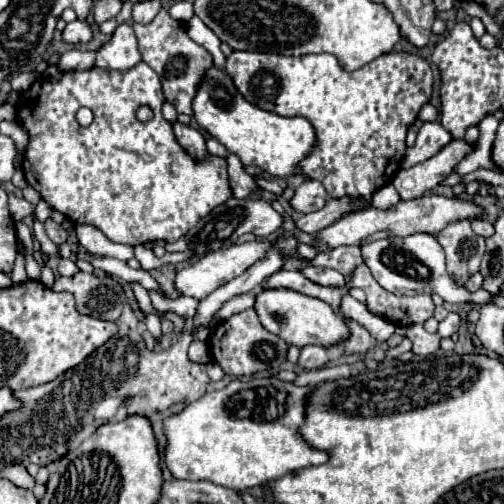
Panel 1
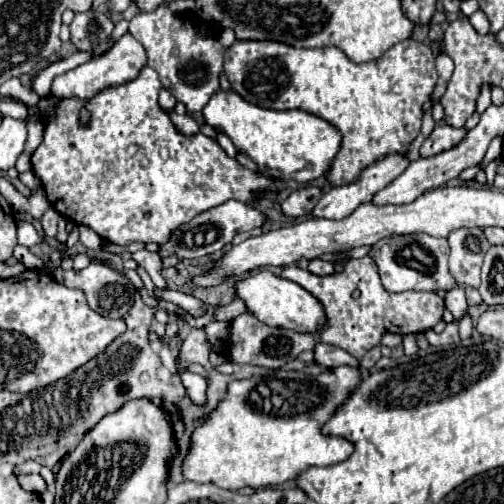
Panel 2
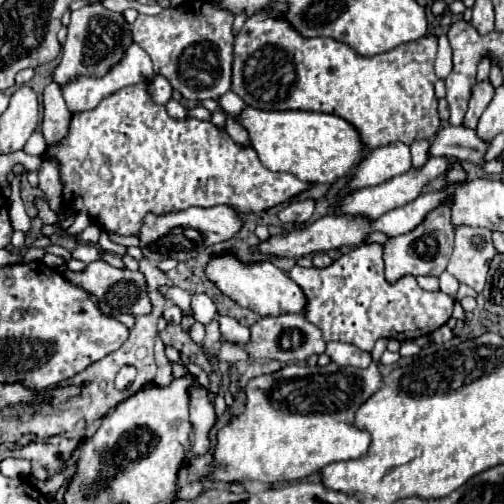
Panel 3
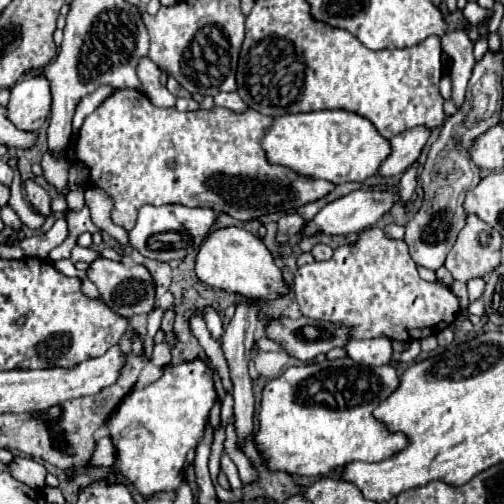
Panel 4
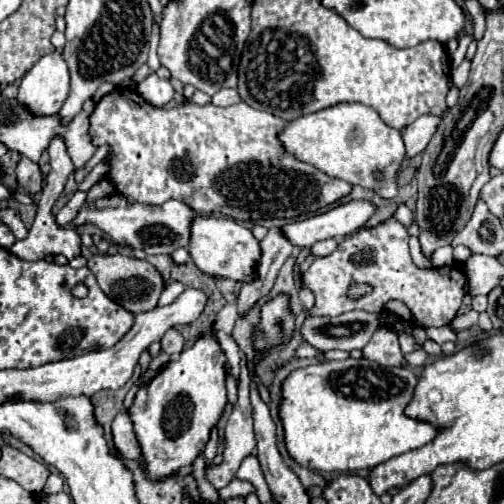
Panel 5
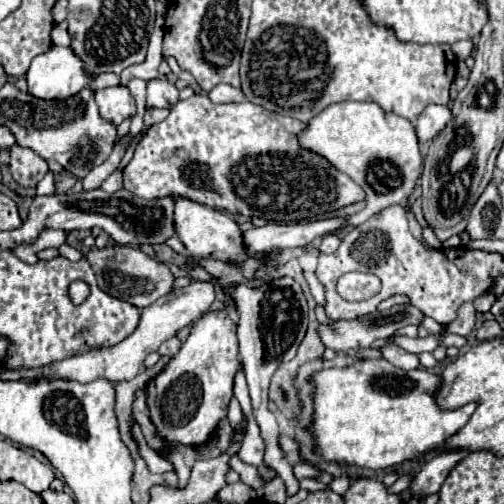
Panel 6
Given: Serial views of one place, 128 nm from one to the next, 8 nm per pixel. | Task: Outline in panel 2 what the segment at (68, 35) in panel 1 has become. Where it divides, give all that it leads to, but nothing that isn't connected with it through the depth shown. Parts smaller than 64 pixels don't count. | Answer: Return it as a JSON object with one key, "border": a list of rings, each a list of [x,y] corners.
{"border":[[[88,10],[74,16],[70,24],[70,40],[78,50],[90,52],[92,56],[102,56],[114,44],[110,40],[112,30],[114,22],[110,20],[110,16],[96,10]]]}

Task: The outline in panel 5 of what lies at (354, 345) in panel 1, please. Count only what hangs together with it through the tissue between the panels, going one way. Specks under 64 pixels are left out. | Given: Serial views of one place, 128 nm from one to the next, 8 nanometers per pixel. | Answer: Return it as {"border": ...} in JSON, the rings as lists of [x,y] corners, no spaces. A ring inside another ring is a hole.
{"border":[[[390,216],[388,220],[380,222],[378,226],[372,228],[360,228],[356,234],[346,236],[338,248],[324,258],[316,258],[312,262],[312,266],[308,268],[308,272],[302,274],[304,286],[310,288],[316,296],[316,306],[310,310],[312,316],[340,316],[344,312],[350,310],[366,310],[366,312],[382,312],[382,304],[386,300],[402,300],[408,304],[408,308],[414,314],[414,322],[416,326],[446,326],[454,320],[462,298],[468,294],[468,280],[466,280],[466,272],[462,264],[454,264],[454,266],[442,266],[442,268],[418,268],[410,256],[408,250],[408,232],[404,230],[404,226]],[[352,282],[368,282],[372,284],[372,292],[360,300],[350,300],[348,298],[348,286]]]}

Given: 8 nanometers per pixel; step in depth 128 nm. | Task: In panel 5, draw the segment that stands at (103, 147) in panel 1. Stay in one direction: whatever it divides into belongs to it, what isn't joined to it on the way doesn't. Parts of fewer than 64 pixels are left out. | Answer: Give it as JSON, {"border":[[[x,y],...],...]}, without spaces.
{"border":[[[116,88],[106,94],[90,116],[90,132],[94,144],[110,144],[108,178],[114,182],[116,190],[124,194],[130,202],[144,204],[164,204],[174,198],[188,204],[200,214],[220,212],[234,220],[258,220],[258,218],[296,218],[302,214],[316,212],[336,200],[348,196],[352,186],[340,178],[332,178],[312,164],[296,160],[284,150],[278,134],[286,126],[286,120],[272,116],[270,112],[256,110],[246,102],[238,102],[226,108],[214,104],[198,106],[194,102],[184,102],[182,106],[162,110],[148,104],[138,92],[130,88]]]}

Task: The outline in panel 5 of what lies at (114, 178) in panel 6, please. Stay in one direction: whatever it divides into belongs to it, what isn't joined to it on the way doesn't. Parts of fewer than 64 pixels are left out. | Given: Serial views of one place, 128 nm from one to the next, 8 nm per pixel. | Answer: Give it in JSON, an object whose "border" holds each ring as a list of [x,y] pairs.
{"border":[[[102,178],[100,182],[96,182],[96,188],[92,188],[92,192],[88,192],[88,202],[100,198],[100,196],[106,196],[106,194],[114,194],[116,192],[116,186],[108,180],[108,178]]]}

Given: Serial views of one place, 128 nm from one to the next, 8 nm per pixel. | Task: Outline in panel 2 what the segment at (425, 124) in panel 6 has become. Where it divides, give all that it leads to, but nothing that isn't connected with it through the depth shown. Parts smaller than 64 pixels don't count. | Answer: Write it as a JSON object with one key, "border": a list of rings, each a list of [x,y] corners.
{"border":[[[388,154],[382,160],[366,166],[354,182],[344,186],[334,186],[330,192],[324,192],[316,208],[312,210],[314,216],[340,220],[352,214],[360,204],[372,200],[372,196],[388,186],[404,168],[408,168],[410,160],[404,154]]]}

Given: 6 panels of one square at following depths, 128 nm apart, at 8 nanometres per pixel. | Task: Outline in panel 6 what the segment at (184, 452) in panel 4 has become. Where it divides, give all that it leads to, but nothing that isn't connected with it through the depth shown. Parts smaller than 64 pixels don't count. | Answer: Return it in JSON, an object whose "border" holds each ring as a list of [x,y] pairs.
{"border":[[[226,310],[206,312],[194,326],[180,352],[152,380],[148,404],[156,430],[172,444],[200,446],[228,412],[234,376],[240,370],[236,324]]]}

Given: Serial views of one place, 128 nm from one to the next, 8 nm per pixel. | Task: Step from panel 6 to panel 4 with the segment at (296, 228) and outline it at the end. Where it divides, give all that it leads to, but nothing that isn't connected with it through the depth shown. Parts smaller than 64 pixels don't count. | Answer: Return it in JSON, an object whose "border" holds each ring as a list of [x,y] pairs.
{"border":[[[396,188],[390,190],[390,192],[378,192],[378,190],[376,192],[370,192],[370,190],[350,192],[348,196],[326,204],[312,220],[308,220],[304,224],[304,228],[300,230],[300,234],[304,234],[304,236],[314,236],[314,234],[348,236],[352,232],[362,232],[364,228],[374,226],[384,216],[384,212],[388,212],[392,208],[392,204],[396,202],[396,198],[398,198],[398,190]]]}

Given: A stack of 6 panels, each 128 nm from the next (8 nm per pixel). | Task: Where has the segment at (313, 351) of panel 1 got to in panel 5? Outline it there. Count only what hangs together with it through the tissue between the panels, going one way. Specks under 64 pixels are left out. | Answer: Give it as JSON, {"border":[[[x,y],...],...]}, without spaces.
{"border":[[[382,328],[364,346],[364,358],[378,362],[380,366],[406,366],[406,358],[400,350],[398,336],[390,328]]]}

